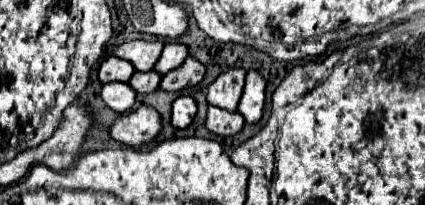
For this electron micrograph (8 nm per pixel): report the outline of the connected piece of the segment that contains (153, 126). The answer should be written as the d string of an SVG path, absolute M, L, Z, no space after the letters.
M146 105L130 111L128 115L118 117L110 127L112 139L130 147L148 145L152 139L156 139L160 131L162 131L160 113L154 107Z

